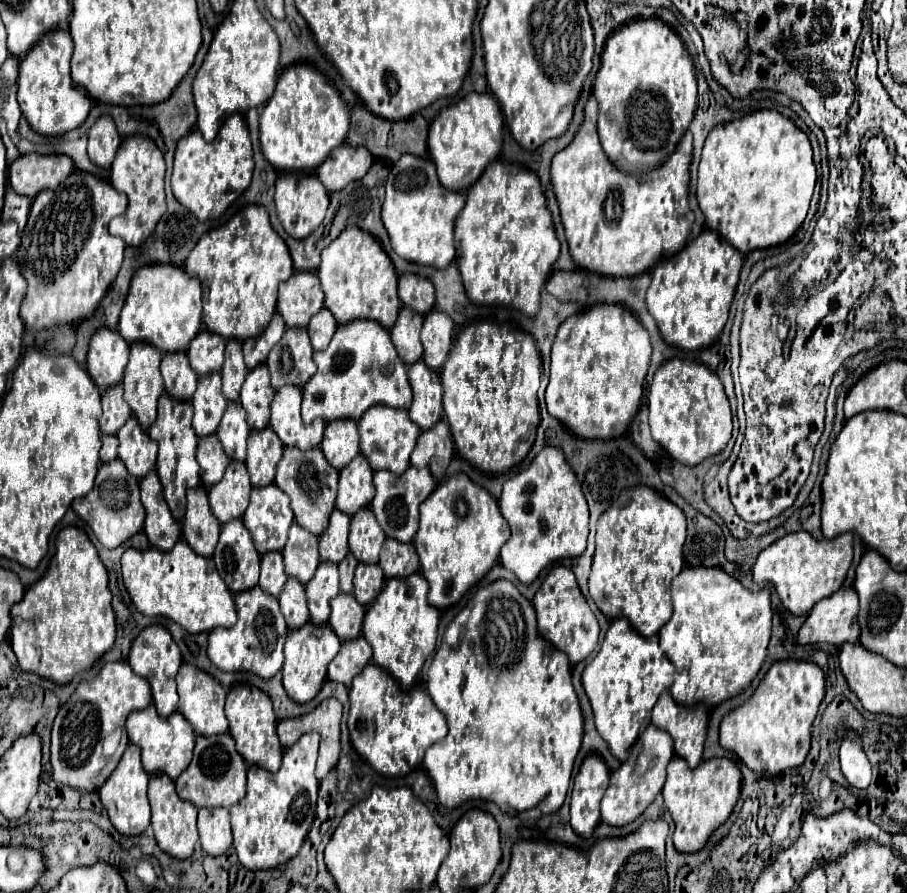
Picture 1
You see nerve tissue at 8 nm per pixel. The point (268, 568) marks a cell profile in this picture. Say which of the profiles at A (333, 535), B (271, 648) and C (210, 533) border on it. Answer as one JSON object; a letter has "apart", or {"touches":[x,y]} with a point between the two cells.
{"A":"apart","B":{"touches":[267,592]},"C":"apart"}

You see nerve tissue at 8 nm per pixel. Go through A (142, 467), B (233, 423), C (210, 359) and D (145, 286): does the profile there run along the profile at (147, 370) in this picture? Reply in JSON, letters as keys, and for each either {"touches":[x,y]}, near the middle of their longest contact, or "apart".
{"A":{"touches":[138,423]},"B":"apart","C":"apart","D":{"touches":[150,344]}}

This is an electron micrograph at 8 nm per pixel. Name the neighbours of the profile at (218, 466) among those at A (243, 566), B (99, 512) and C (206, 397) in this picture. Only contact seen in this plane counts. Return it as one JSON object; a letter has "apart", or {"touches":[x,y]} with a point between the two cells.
{"A":"apart","B":"apart","C":{"touches":[206,436]}}

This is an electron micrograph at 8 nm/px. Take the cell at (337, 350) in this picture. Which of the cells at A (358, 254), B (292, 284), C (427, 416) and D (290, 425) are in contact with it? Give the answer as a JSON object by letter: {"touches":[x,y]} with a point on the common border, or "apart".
{"A":{"touches":[366,319]},"B":"apart","C":{"touches":[410,386]},"D":{"touches":[301,411]}}

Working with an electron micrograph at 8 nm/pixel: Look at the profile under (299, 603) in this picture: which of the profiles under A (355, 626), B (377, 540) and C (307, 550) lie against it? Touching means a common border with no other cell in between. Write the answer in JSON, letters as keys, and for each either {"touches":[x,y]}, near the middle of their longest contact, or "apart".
{"A":"apart","B":"apart","C":{"touches":[297,580]}}

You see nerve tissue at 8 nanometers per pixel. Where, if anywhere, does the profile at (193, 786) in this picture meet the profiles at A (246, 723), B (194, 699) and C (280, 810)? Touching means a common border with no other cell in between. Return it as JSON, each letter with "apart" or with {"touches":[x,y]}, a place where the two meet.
{"A":{"touches":[236,748]},"B":{"touches":[211,735]},"C":{"touches":[245,788]}}

